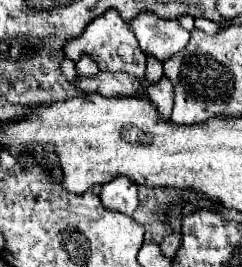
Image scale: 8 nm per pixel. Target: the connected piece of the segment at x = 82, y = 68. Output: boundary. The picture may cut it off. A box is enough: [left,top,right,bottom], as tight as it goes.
[76,56,100,76]

